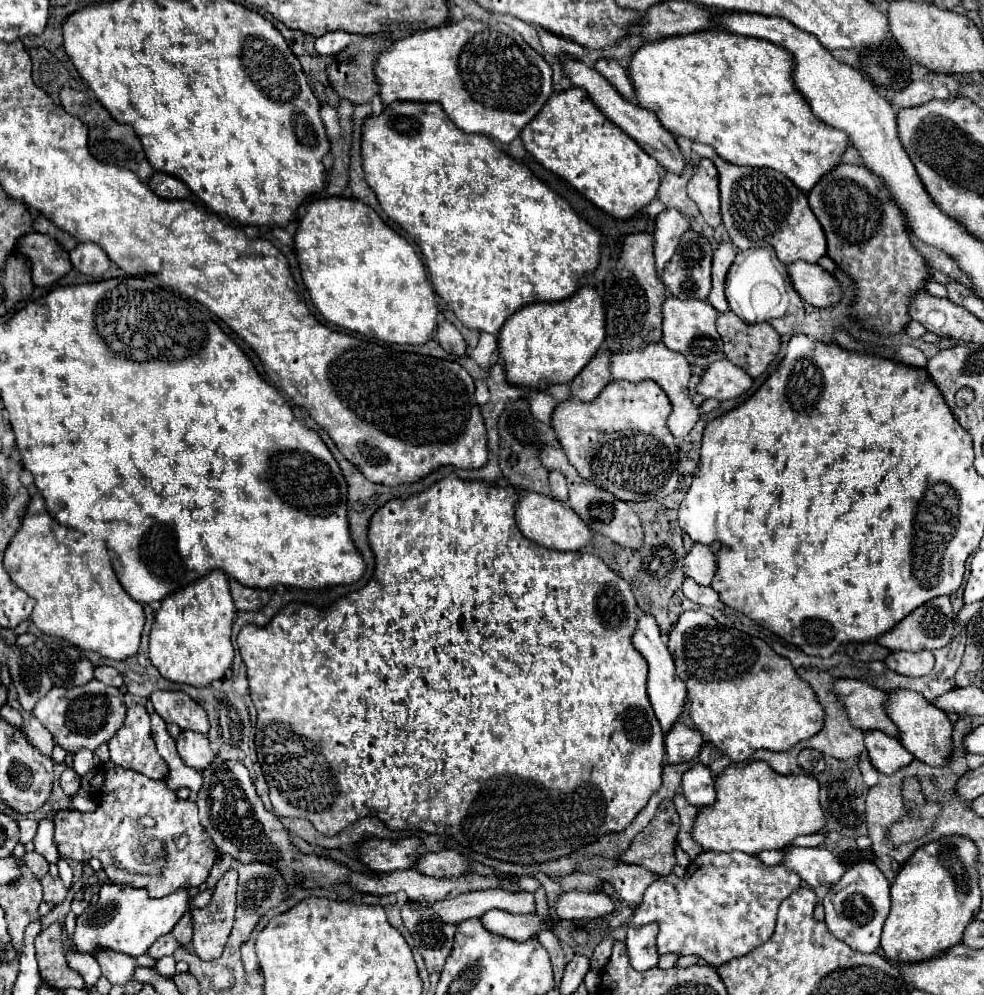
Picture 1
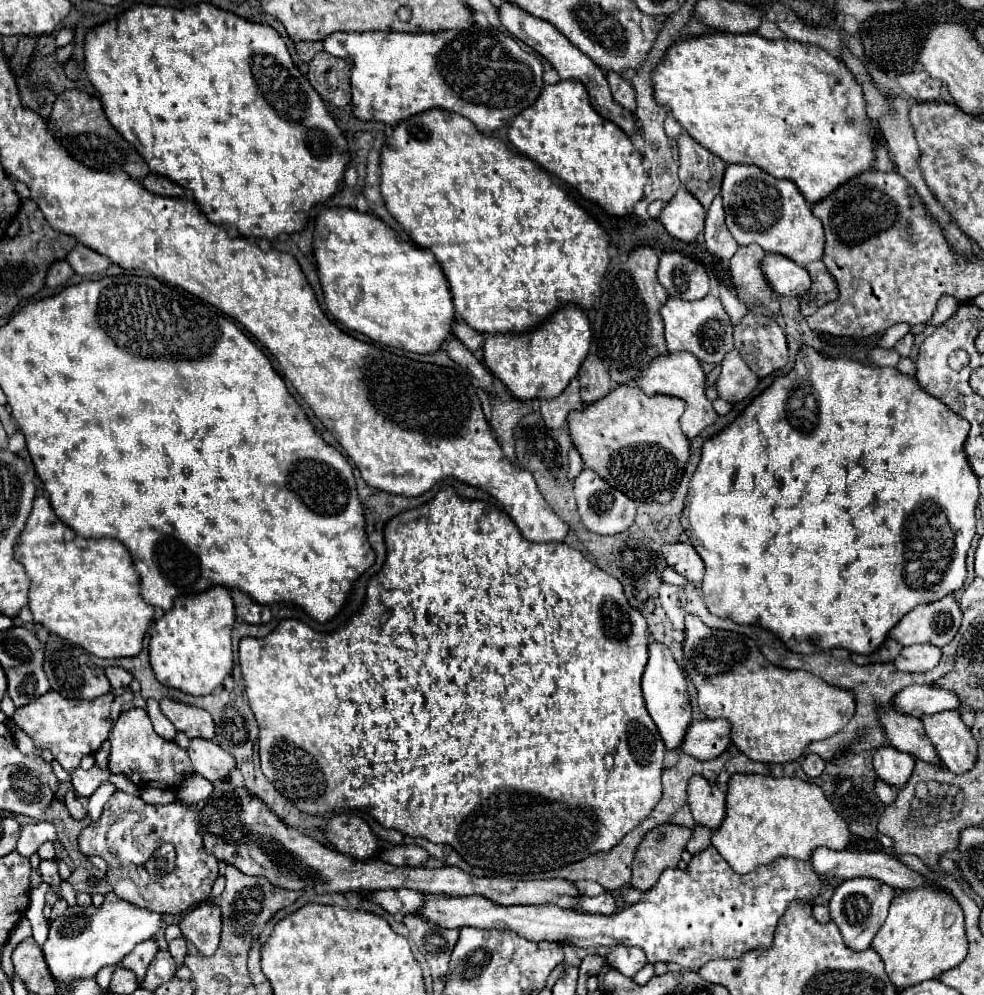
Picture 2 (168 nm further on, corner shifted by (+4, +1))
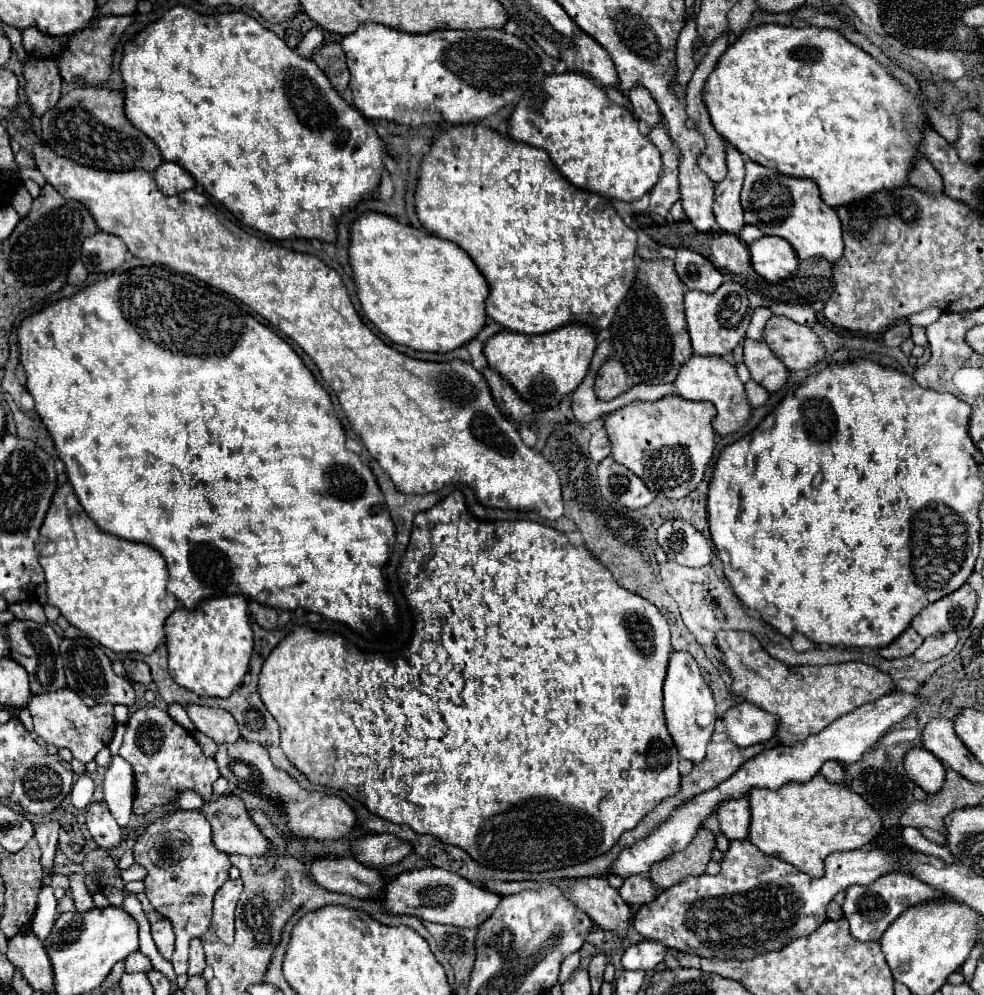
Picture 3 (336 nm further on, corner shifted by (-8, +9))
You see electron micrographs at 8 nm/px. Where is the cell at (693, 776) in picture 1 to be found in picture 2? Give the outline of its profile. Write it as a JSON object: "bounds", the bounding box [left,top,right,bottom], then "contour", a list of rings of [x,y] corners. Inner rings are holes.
{"bounds":[689,777,725,831],"contour":[[[693,777],[689,781],[689,807],[699,825],[715,831],[725,819],[725,793],[715,783]]]}

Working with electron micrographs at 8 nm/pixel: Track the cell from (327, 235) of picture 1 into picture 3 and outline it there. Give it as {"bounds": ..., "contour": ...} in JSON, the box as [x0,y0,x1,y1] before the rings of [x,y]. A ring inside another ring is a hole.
{"bounds":[349,211,487,353],"contour":[[[365,211],[349,227],[349,265],[353,269],[353,281],[365,317],[393,343],[407,345],[417,351],[449,353],[477,337],[485,325],[487,281],[471,257],[447,239],[439,239],[423,229],[403,225],[389,215]]]}

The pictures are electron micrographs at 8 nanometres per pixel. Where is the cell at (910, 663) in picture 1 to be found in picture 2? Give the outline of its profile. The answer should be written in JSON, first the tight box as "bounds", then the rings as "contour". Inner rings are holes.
{"bounds":[893,645,941,673],"contour":[[[911,645],[903,647],[901,655],[893,661],[899,671],[923,673],[933,669],[941,659],[941,649],[935,645]]]}

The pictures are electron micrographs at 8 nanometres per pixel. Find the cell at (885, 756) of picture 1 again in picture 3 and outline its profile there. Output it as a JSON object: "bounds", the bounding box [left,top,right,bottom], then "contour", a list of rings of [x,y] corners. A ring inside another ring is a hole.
{"bounds":[903,747,945,793],"contour":[[[911,747],[905,755],[903,767],[905,767],[905,773],[925,793],[937,793],[937,789],[941,789],[945,779],[945,767],[931,751],[923,747]]]}

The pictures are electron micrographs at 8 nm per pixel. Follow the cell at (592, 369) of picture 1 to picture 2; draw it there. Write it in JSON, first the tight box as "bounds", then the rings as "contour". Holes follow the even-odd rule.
{"bounds":[579,355,609,403],"contour":[[[589,355],[583,361],[579,369],[579,381],[581,381],[581,399],[585,403],[595,403],[609,393],[609,371],[605,369],[603,361],[597,355]]]}

